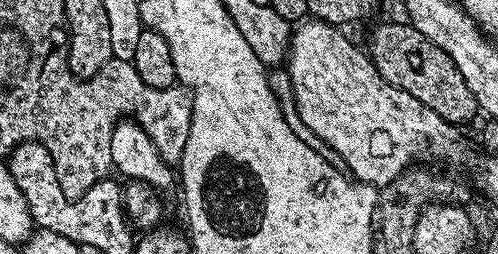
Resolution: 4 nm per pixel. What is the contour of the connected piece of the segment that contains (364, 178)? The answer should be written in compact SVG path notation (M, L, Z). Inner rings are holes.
M313 18L307 19L305 22L299 23L297 27L293 29L290 38L290 50L288 53L288 65L290 64L290 88L292 91L294 91L294 104L296 107L298 107L298 116L300 119L302 119L303 126L306 127L307 130L310 131L312 135L319 136L319 138L322 139L323 142L326 143L327 146L330 147L331 150L334 151L335 154L338 155L339 158L343 160L343 162L341 161L341 163L344 165L345 171L349 173L349 175L353 177L353 179L357 181L357 183L360 184L372 184L375 186L387 184L388 182L392 182L392 178L396 178L401 174L401 172L407 171L407 169L409 169L411 166L417 165L419 162L426 162L422 160L451 160L451 162L454 164L460 163L462 160L462 155L464 155L466 152L466 144L464 141L462 141L461 134L458 133L461 131L459 131L459 129L455 127L455 125L447 122L444 118L440 118L440 114L436 114L436 110L432 110L428 106L424 106L424 102L420 102L420 98L412 98L412 94L408 94L408 90L392 86L392 82L388 82L387 80L384 79L383 76L381 76L380 73L378 73L378 71L376 70L376 66L374 65L374 63L371 62L369 55L367 55L367 53L363 51L363 49L361 52L361 50L358 49L357 46L354 45L353 42L350 41L349 38L346 37L345 34L342 32L345 31L343 31L341 27L335 26L333 24L326 24L322 20L315 20Z

